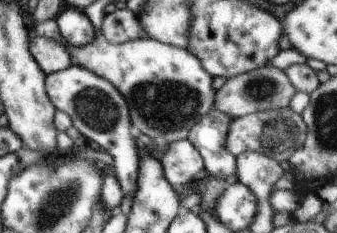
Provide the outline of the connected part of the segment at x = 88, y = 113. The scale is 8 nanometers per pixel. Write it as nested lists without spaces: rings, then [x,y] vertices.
[[[70,65],[46,76],[45,89],[57,110],[72,117],[75,126],[86,140],[95,141],[114,159],[115,176],[125,196],[134,196],[137,189],[139,147],[130,120],[125,98],[112,83],[83,66]]]

